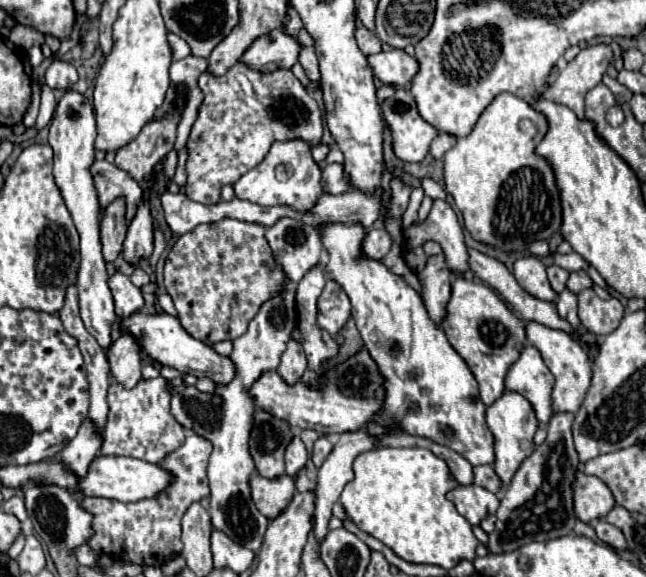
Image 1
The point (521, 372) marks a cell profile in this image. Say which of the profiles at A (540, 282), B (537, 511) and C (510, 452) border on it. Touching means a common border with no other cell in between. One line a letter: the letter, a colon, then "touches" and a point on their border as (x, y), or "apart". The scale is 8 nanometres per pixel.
A: apart
B: touches (549, 419)
C: touches (529, 403)

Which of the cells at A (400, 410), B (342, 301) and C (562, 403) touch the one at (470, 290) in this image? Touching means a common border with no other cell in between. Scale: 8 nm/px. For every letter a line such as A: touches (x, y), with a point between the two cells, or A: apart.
A: touches (466, 364)
B: apart
C: touches (525, 333)

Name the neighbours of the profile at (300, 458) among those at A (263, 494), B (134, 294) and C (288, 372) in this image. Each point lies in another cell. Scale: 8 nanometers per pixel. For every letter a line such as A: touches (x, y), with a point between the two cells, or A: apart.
A: touches (289, 475)
B: apart
C: apart

